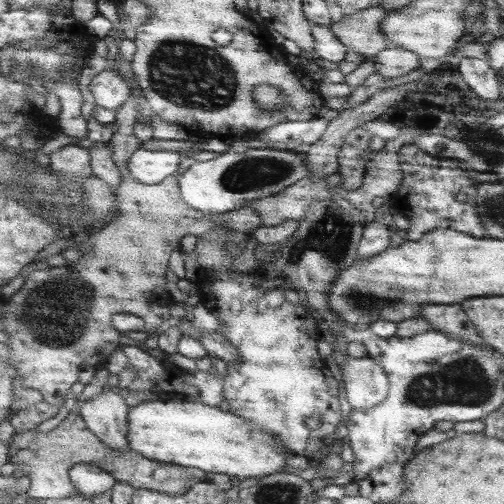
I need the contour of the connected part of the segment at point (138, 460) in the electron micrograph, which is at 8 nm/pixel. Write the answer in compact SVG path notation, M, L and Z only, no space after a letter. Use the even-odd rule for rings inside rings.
M71 412L66 420L50 432L15 432L10 443L8 458L16 469L29 478L27 496L31 498L60 499L79 493L71 481L71 469L75 465L97 465L109 472L117 481L136 489L152 490L168 495L187 494L192 486L205 482L207 472L194 467L158 462L135 450L117 451L107 447L97 435L86 426L80 413Z

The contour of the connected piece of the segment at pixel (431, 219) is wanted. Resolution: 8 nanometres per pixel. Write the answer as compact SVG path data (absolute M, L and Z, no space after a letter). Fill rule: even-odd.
M409 143L399 150L399 162L403 180L391 196L391 200L397 212L410 224L407 229L409 240L417 242L425 237L427 232L435 229L458 230L470 234L473 238L484 236L481 221L475 211L476 185L471 182L471 170L461 168L461 162L457 159L436 157ZM459 194L466 194L465 202L457 200Z

